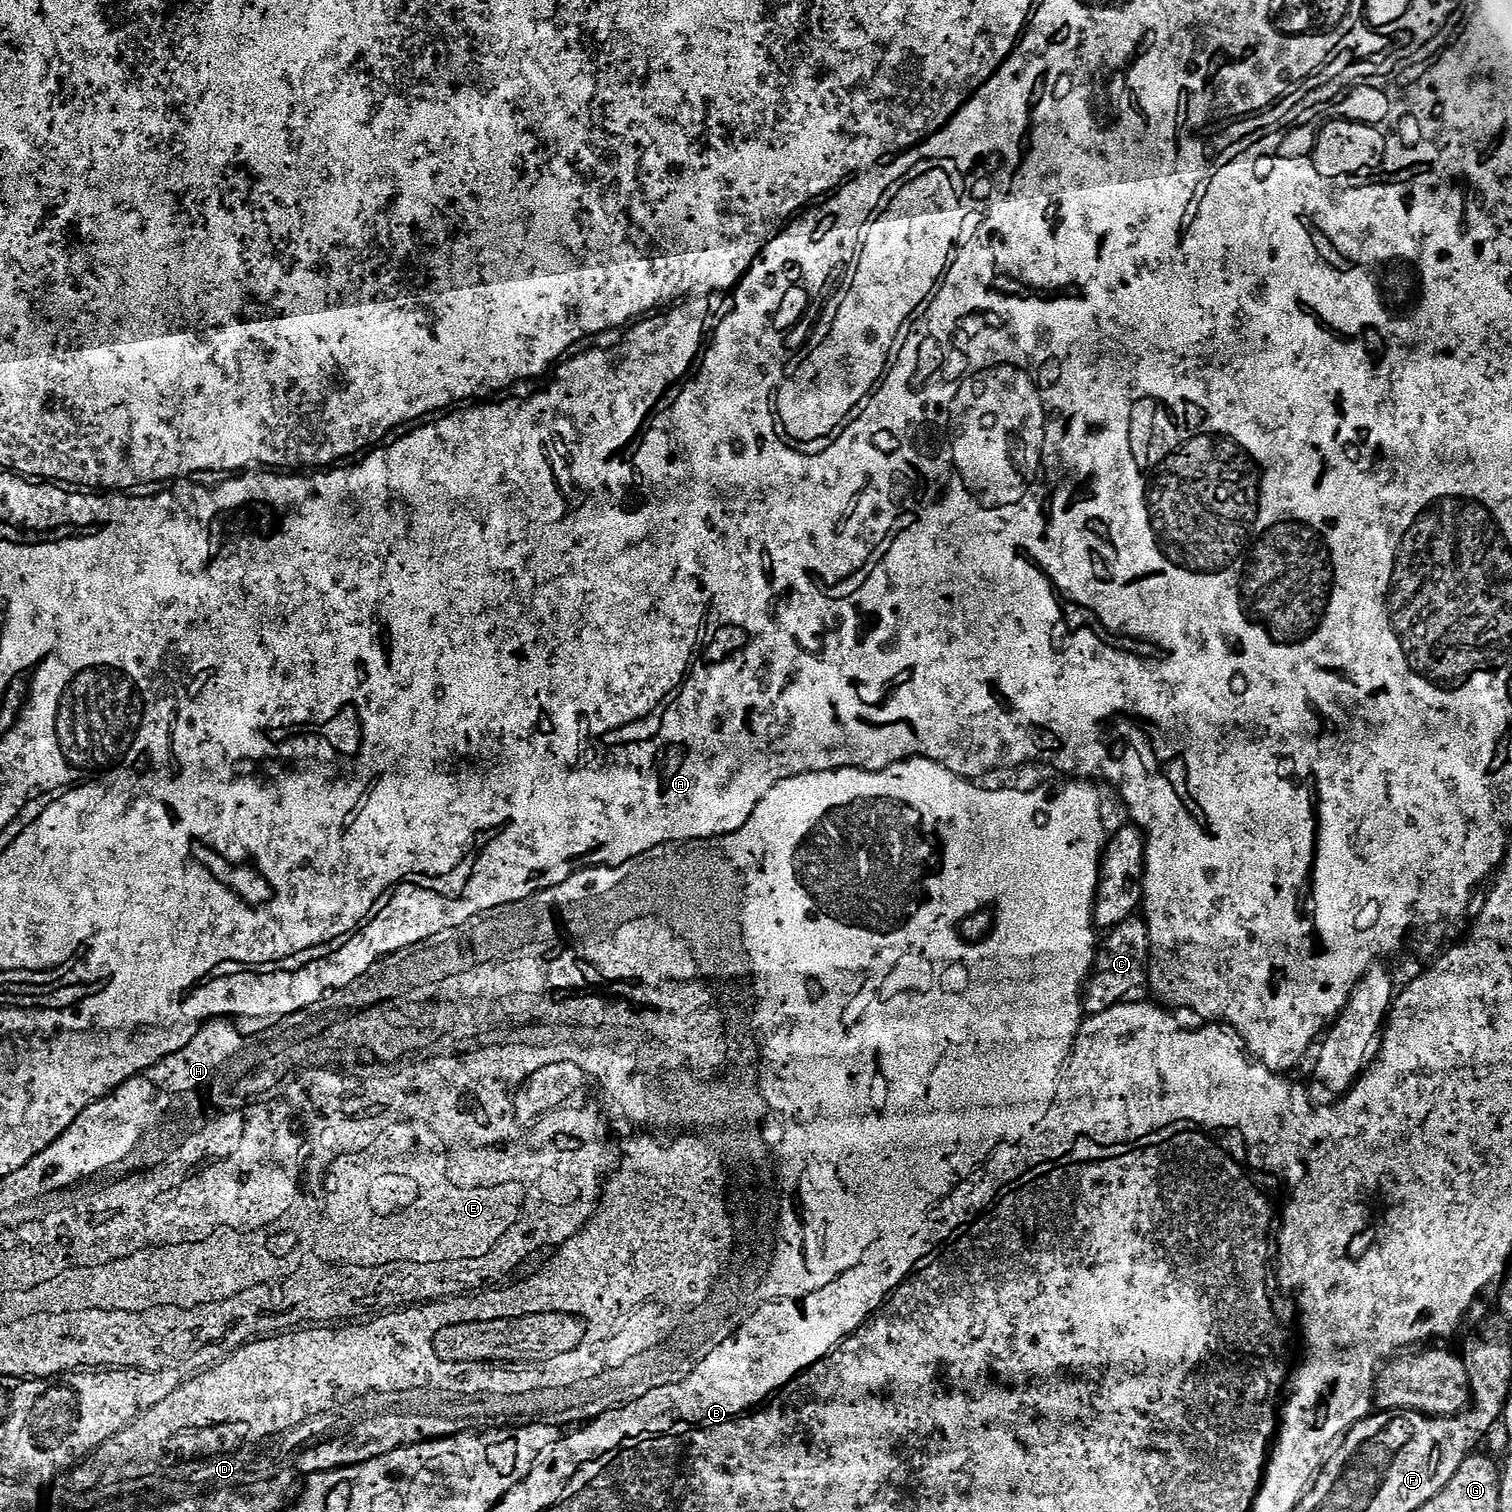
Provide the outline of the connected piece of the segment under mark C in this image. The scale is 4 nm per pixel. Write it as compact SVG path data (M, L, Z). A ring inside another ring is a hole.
M1139 915L1131 916L1116 928L1111 929L1097 947L1096 960L1092 963L1092 973L1084 984L1080 1007L1085 1017L1097 1016L1114 1006L1125 1003L1131 992L1148 984L1148 966L1152 958L1152 943L1148 933L1148 923Z

